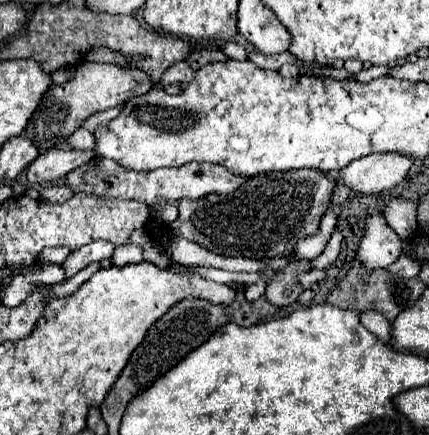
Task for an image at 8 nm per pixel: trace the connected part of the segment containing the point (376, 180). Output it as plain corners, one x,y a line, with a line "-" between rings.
397,152
371,154
351,162
341,170
343,184
353,192
361,194
379,194
383,190
395,188
409,172
411,158
399,156

